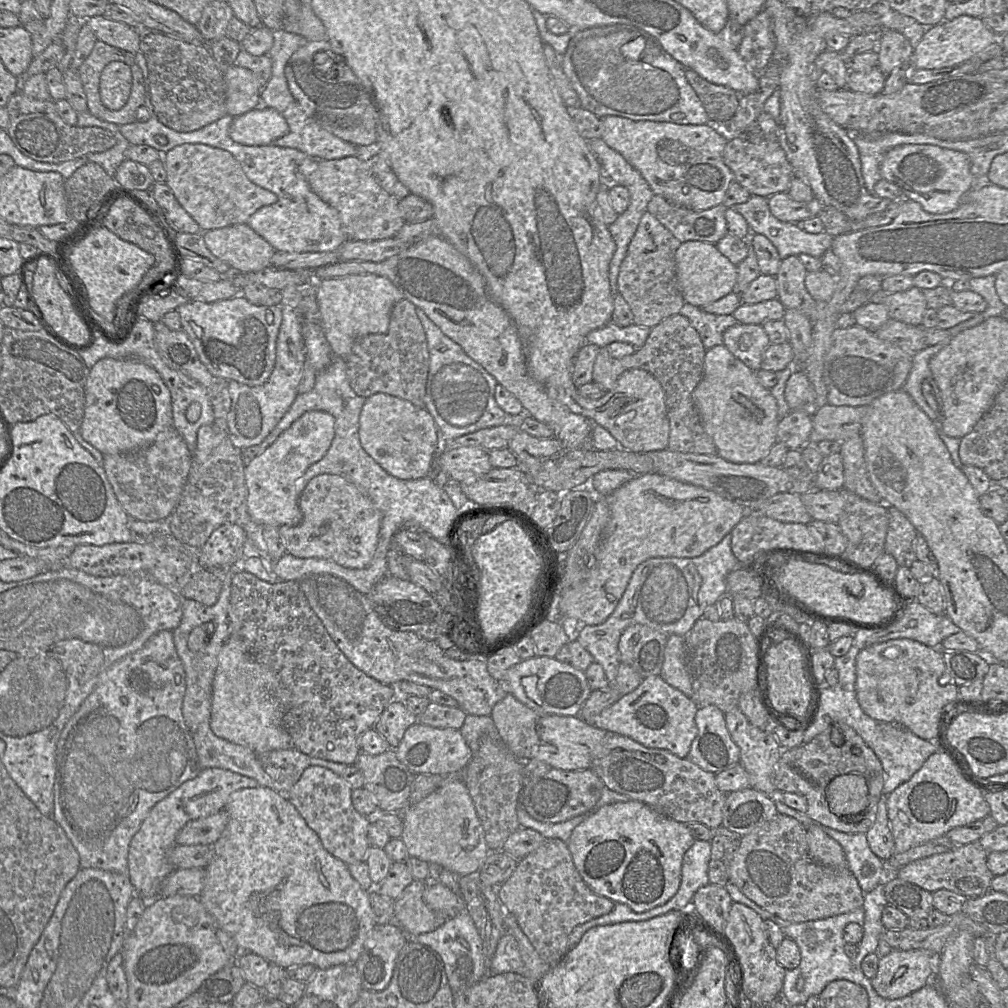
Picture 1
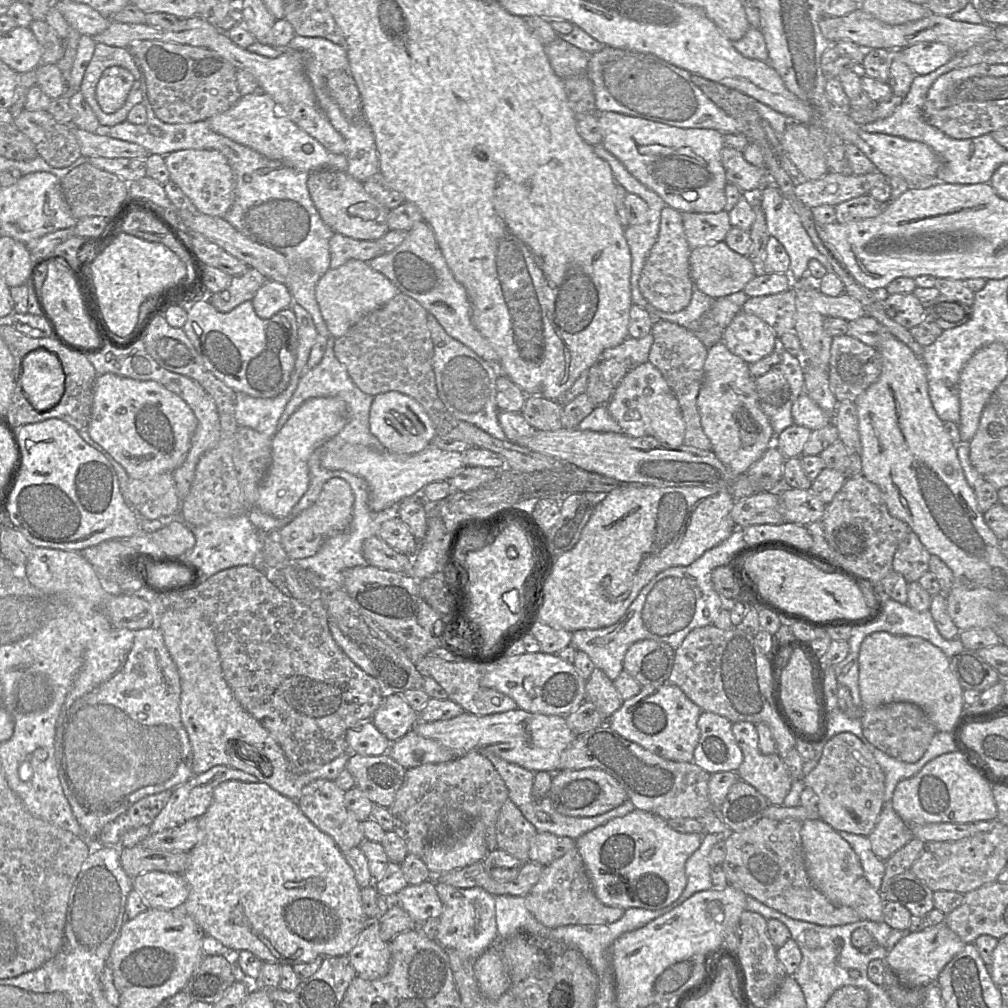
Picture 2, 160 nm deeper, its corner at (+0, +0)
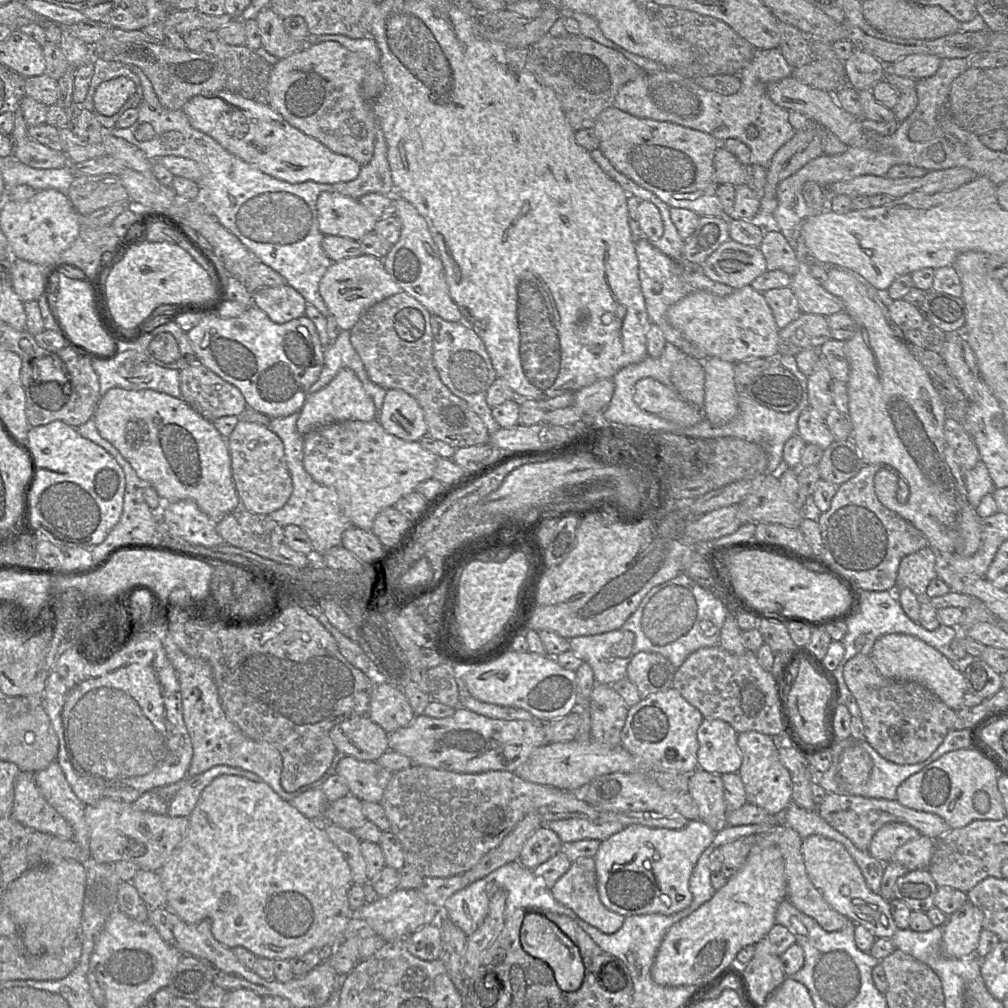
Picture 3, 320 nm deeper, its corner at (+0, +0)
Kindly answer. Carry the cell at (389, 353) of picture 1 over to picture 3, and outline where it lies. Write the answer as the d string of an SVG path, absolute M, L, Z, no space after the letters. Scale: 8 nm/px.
M401 291L366 310L350 330L350 342L358 353L369 379L384 389L401 389L415 398L424 412L427 434L457 448L481 445L490 436L480 417L441 381L433 364L432 329L429 311L415 298Z

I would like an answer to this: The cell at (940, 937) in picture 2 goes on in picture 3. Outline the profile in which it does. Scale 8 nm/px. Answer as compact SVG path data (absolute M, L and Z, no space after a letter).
M970 901L947 917L943 925L942 947L946 956L961 958L975 953L982 927L983 913Z

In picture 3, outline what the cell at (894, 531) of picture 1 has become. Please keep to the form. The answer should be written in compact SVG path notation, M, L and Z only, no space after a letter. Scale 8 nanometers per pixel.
M925 547L901 560L896 588L908 588L920 599L925 599L928 585L937 577L935 551Z

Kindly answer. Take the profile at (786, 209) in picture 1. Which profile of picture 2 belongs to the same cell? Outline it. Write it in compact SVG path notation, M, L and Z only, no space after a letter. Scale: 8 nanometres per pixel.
M881 172L865 175L828 173L818 180L807 180L795 187L796 196L809 208L836 206L847 200L869 195L879 183L888 182Z

